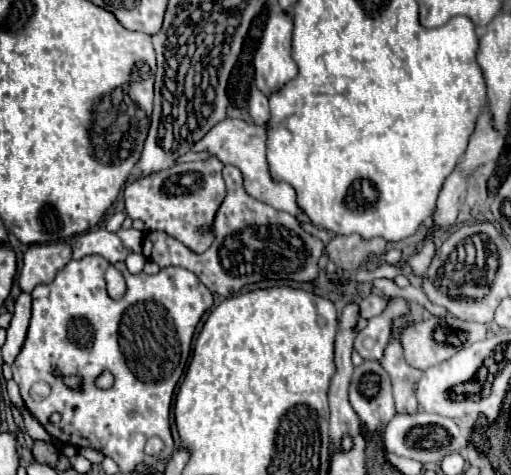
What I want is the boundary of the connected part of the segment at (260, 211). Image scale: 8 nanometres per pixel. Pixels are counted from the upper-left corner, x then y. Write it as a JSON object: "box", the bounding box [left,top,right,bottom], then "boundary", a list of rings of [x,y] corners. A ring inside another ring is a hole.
{"box":[142,166,324,298],"boundary":[[[224,166],[224,182],[228,194],[216,212],[212,224],[214,242],[206,252],[194,252],[166,232],[148,232],[142,242],[142,254],[160,266],[180,266],[194,272],[210,292],[224,298],[236,294],[242,286],[260,280],[308,282],[316,278],[318,260],[324,250],[322,240],[306,232],[298,218],[288,212],[274,210],[272,206],[246,194],[238,168]],[[298,236],[302,238],[300,246],[296,242]]]}

